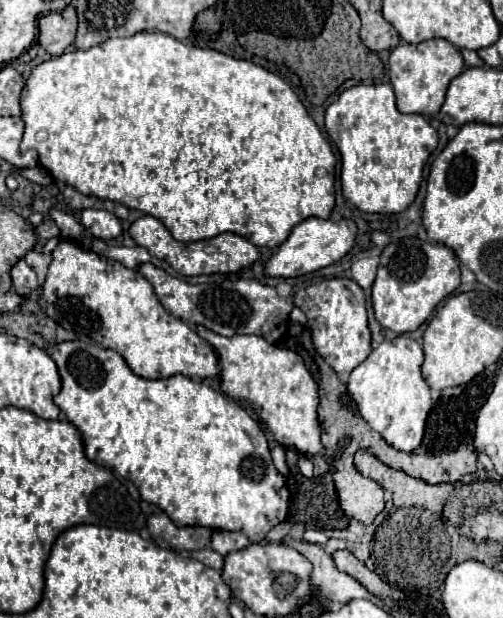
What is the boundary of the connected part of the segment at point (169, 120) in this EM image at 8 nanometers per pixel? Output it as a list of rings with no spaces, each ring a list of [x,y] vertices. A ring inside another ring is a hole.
[[[136,33],[132,37],[108,39],[88,51],[70,51],[42,65],[34,67],[26,87],[22,89],[22,119],[26,123],[22,147],[36,149],[40,165],[56,179],[76,187],[80,193],[98,199],[110,199],[130,209],[138,209],[146,215],[160,219],[172,237],[182,243],[204,241],[220,233],[236,233],[246,237],[256,247],[278,247],[282,245],[292,229],[308,217],[328,219],[334,209],[334,165],[336,157],[328,139],[320,133],[306,107],[300,103],[296,93],[274,73],[252,61],[234,59],[220,51],[198,47],[189,39],[179,41],[166,33]]]

